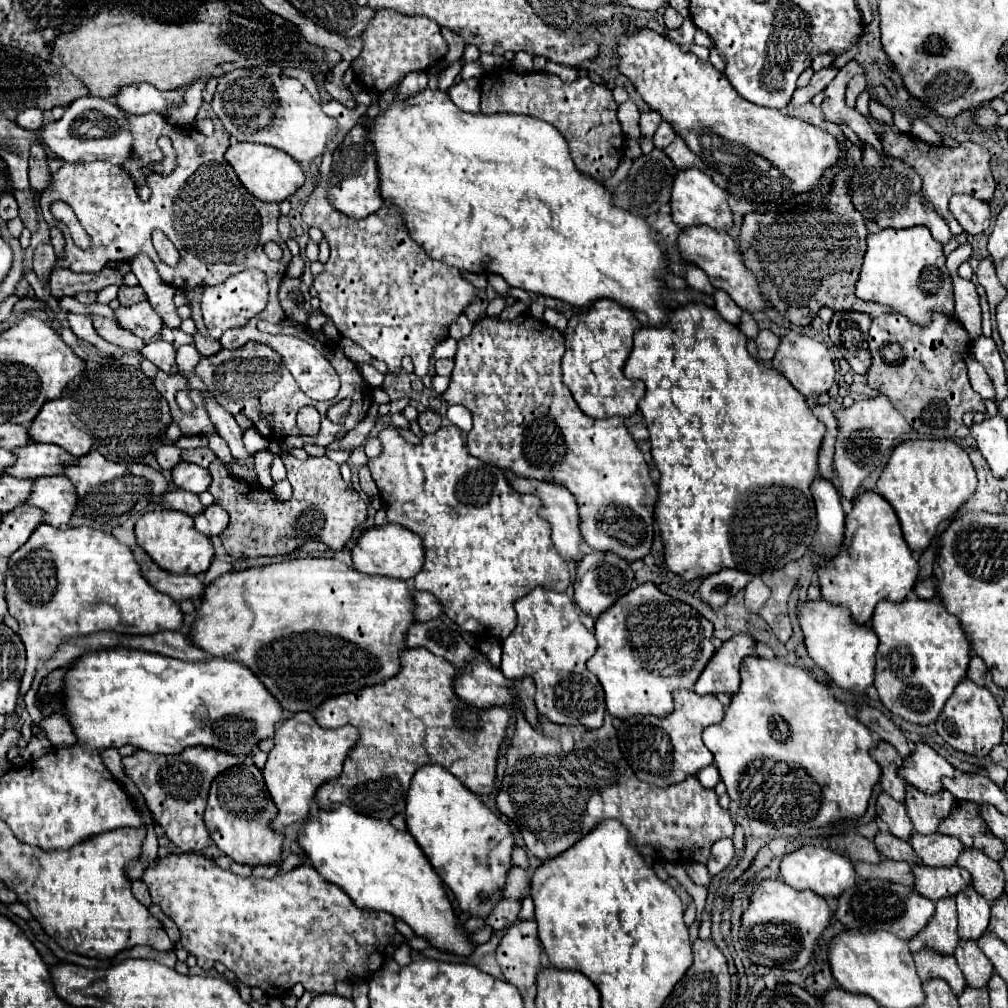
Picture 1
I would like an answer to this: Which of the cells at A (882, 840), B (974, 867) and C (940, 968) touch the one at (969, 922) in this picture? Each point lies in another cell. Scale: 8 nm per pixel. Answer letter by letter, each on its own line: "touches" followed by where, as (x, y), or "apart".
A: apart
B: touches (980, 894)
C: apart

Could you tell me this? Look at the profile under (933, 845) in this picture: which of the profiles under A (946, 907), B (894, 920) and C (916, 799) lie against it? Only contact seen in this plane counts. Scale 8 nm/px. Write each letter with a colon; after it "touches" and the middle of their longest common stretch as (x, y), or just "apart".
A: apart
B: apart
C: touches (925, 833)

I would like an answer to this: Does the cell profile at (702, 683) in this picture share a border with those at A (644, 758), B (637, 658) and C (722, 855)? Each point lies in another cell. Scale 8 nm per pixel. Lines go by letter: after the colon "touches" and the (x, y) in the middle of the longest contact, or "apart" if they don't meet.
A: touches (702, 694)
B: touches (702, 669)
C: apart

